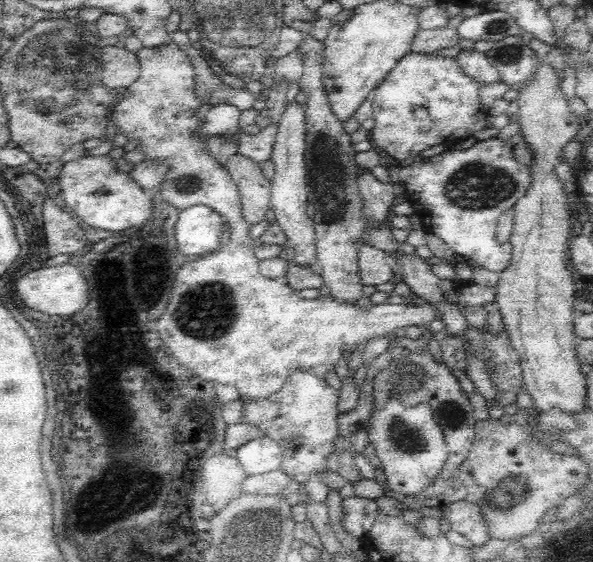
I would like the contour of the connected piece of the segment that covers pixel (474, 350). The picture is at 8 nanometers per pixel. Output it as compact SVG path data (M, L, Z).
M485 324L480 329L467 326L463 335L449 335L439 343L441 345L441 355L446 365L457 369L457 371L461 371L465 375L467 375L467 369L469 369L469 355L480 359L496 391L494 395L495 399L489 402L490 406L504 409L518 403L517 397L519 397L519 391L520 393L526 393L526 385L523 382L523 374L520 366L520 357L514 351L505 329L501 329L499 333L495 333L495 331L489 329L488 324Z

